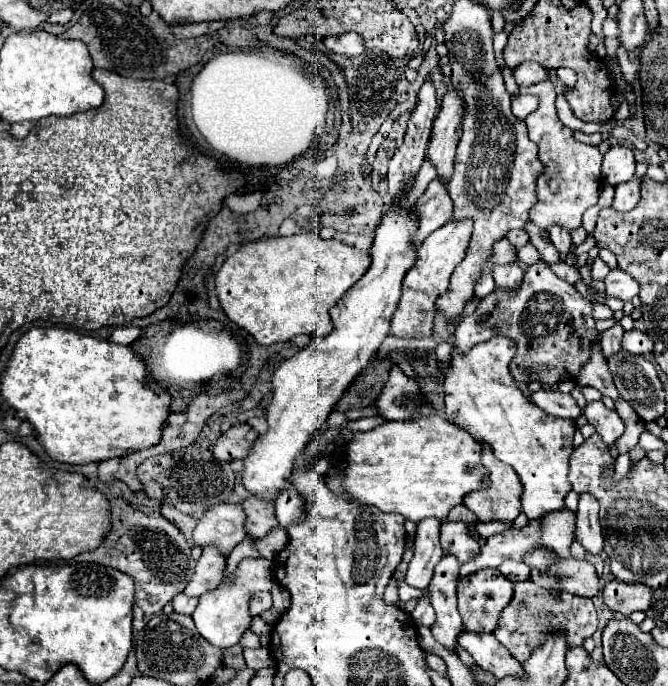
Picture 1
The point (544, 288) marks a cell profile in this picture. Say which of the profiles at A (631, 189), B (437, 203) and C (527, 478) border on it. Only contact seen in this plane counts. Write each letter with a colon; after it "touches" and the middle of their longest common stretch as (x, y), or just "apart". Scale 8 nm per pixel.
A: apart
B: apart
C: touches (489, 339)

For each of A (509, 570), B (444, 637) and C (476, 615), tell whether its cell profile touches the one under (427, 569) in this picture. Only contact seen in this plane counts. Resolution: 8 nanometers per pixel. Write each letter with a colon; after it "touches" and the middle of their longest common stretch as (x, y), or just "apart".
A: apart
B: touches (433, 572)
C: apart

